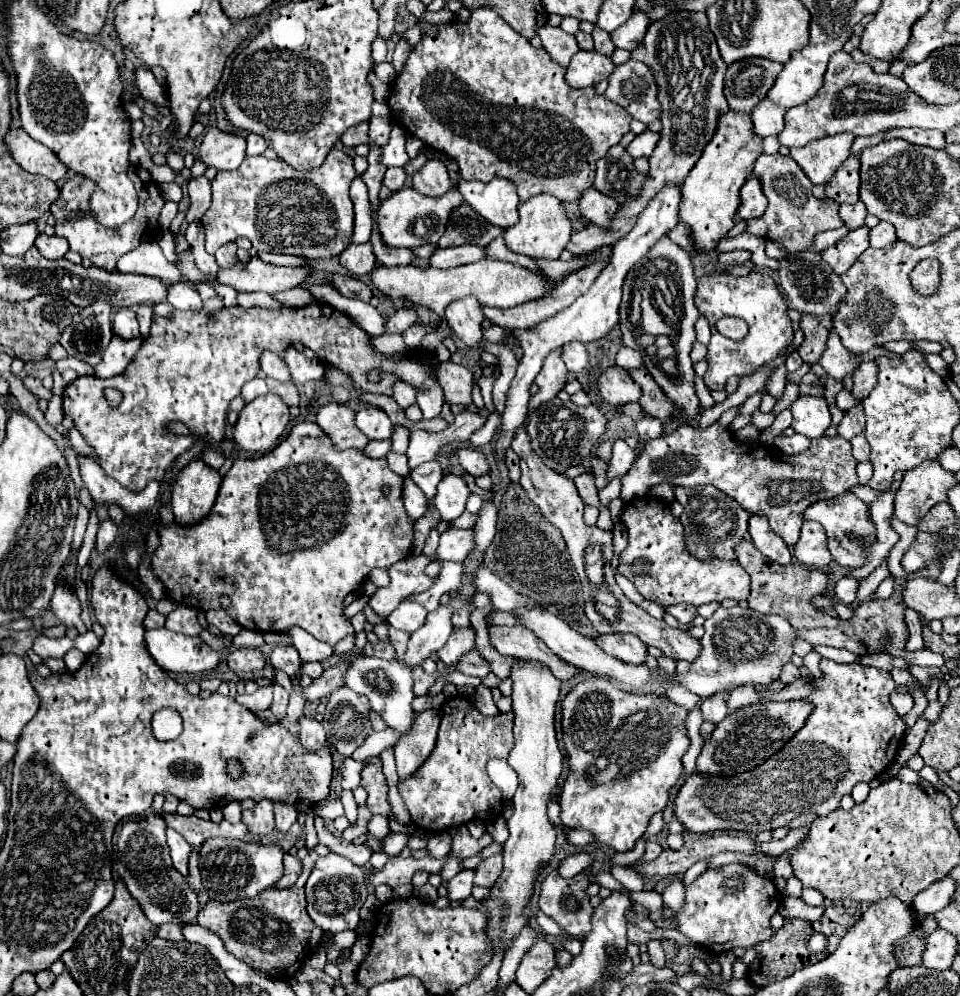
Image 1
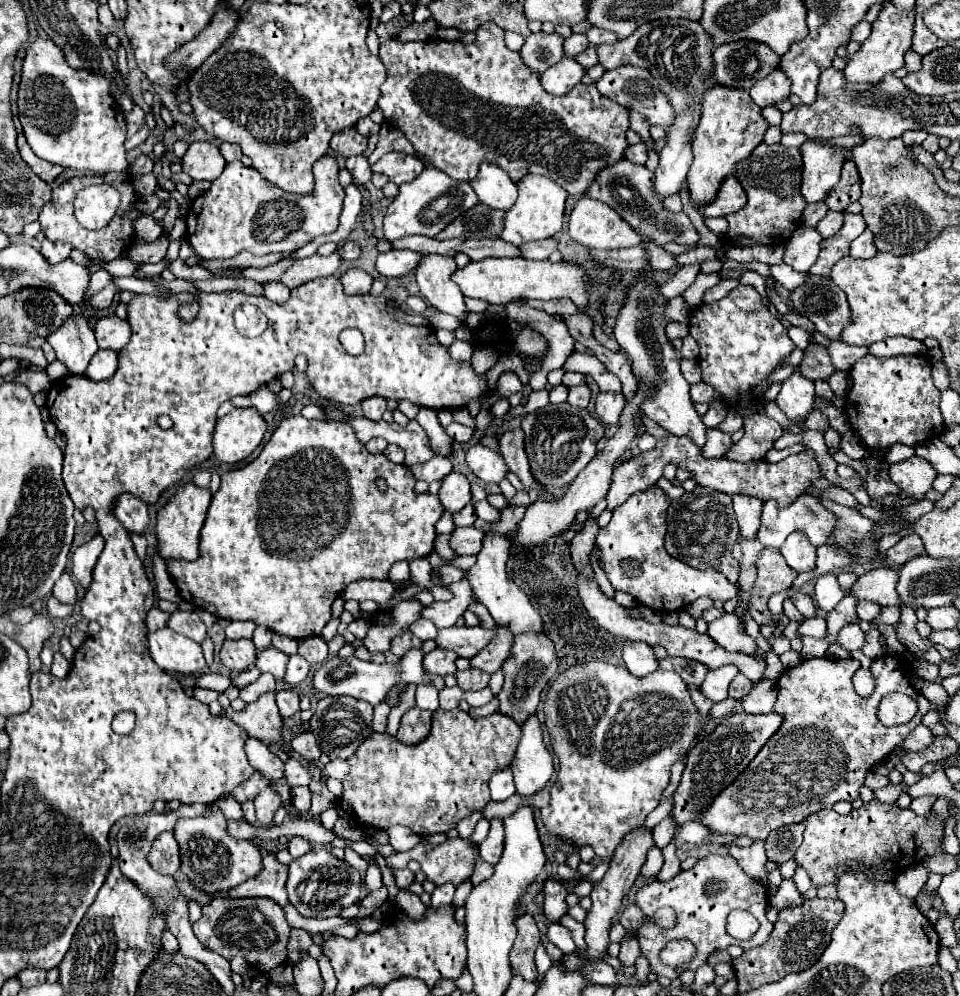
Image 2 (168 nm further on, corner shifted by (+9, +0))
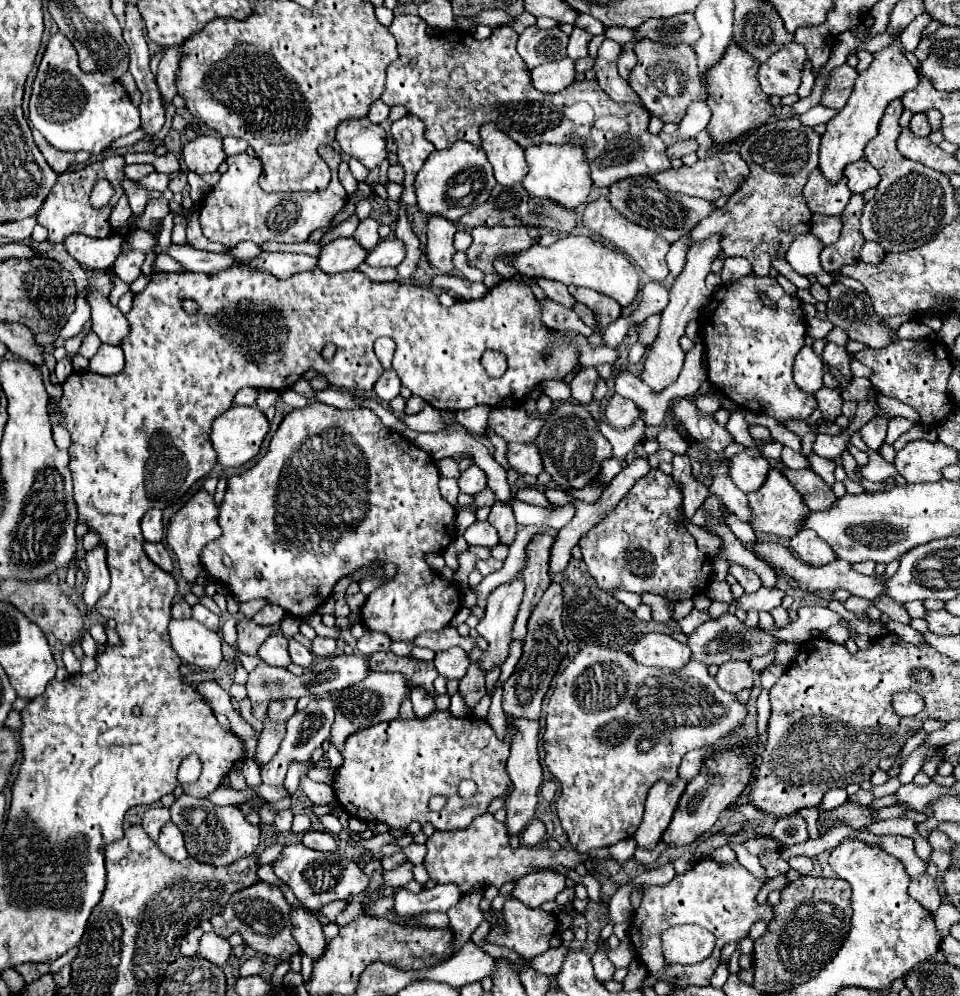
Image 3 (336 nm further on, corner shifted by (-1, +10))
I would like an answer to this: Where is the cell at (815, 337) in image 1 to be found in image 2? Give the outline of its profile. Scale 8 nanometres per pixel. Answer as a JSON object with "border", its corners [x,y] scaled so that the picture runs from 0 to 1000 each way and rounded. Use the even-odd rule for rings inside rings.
{"border":[[[843,345],[839,349],[839,359],[832,367],[832,373],[843,382],[861,382],[870,373],[861,349],[855,345]]]}

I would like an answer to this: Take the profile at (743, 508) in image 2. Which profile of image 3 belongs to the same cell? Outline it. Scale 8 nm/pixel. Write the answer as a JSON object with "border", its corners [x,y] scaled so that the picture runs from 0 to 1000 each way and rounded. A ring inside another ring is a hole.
{"border":[[[780,450],[774,456],[768,456],[761,460],[761,482],[772,494],[786,494],[786,490],[795,488],[795,482],[799,482],[801,464],[793,458],[789,450]]]}

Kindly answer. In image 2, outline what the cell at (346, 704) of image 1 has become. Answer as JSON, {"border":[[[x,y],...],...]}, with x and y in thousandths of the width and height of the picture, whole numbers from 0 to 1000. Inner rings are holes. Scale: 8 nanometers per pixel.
{"border":[[[351,699],[351,701],[334,701],[330,707],[330,713],[324,721],[326,725],[326,737],[330,741],[332,753],[336,757],[341,757],[345,763],[359,763],[364,761],[374,747],[389,735],[386,731],[386,723],[389,723],[389,709],[380,703],[372,703],[368,699]]]}

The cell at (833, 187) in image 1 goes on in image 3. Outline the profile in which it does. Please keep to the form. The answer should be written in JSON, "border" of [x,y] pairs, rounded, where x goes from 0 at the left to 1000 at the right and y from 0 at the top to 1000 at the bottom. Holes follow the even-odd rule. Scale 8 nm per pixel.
{"border":[[[893,161],[880,167],[880,177],[884,181],[884,191],[889,195],[899,195],[905,189],[911,189],[916,185],[916,173],[901,161]]]}

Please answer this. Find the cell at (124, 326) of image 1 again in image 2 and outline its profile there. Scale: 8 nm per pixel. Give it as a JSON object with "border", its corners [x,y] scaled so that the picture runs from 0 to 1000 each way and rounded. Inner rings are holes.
{"border":[[[120,315],[102,320],[97,333],[103,349],[114,349],[120,353],[132,347],[138,334],[132,321]]]}

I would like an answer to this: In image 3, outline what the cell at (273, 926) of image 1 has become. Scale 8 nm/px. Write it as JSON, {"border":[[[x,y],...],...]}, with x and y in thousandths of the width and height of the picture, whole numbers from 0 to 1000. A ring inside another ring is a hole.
{"border":[[[270,886],[245,896],[239,908],[234,908],[232,916],[220,922],[220,928],[222,928],[222,934],[232,942],[241,942],[245,936],[249,936],[259,952],[264,952],[266,956],[284,960],[291,966],[301,964],[303,958],[311,956],[311,948],[303,938],[303,910],[297,906],[295,896],[289,890],[276,888],[276,886]]]}

